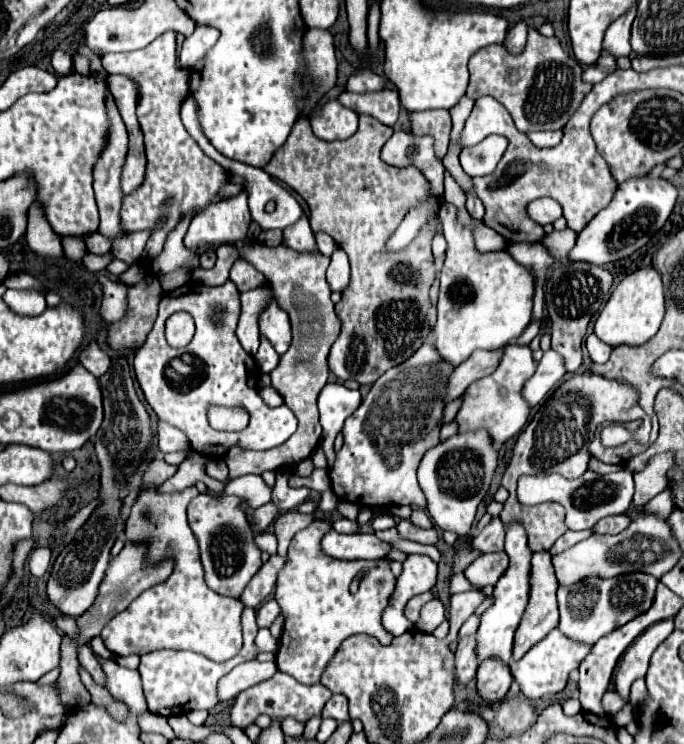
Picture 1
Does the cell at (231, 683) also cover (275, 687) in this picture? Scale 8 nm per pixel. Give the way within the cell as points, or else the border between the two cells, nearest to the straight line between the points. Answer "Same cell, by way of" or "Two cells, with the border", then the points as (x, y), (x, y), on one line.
Two cells, with the border (231, 703), (241, 691), (271, 679), (278, 670)

